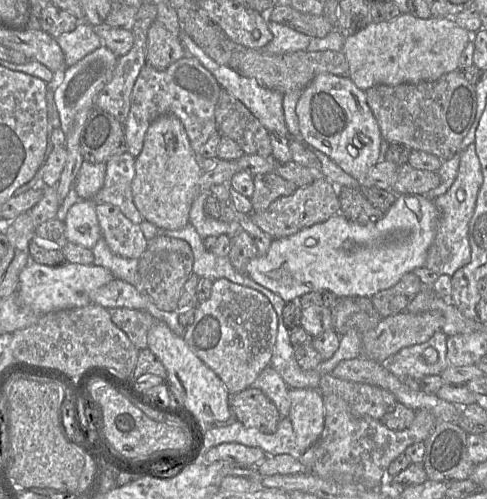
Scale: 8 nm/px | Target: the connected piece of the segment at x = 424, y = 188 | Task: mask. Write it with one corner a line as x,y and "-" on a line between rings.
408,163
400,166
398,176
391,191
396,195
419,194
425,195
440,184
438,172
419,170

